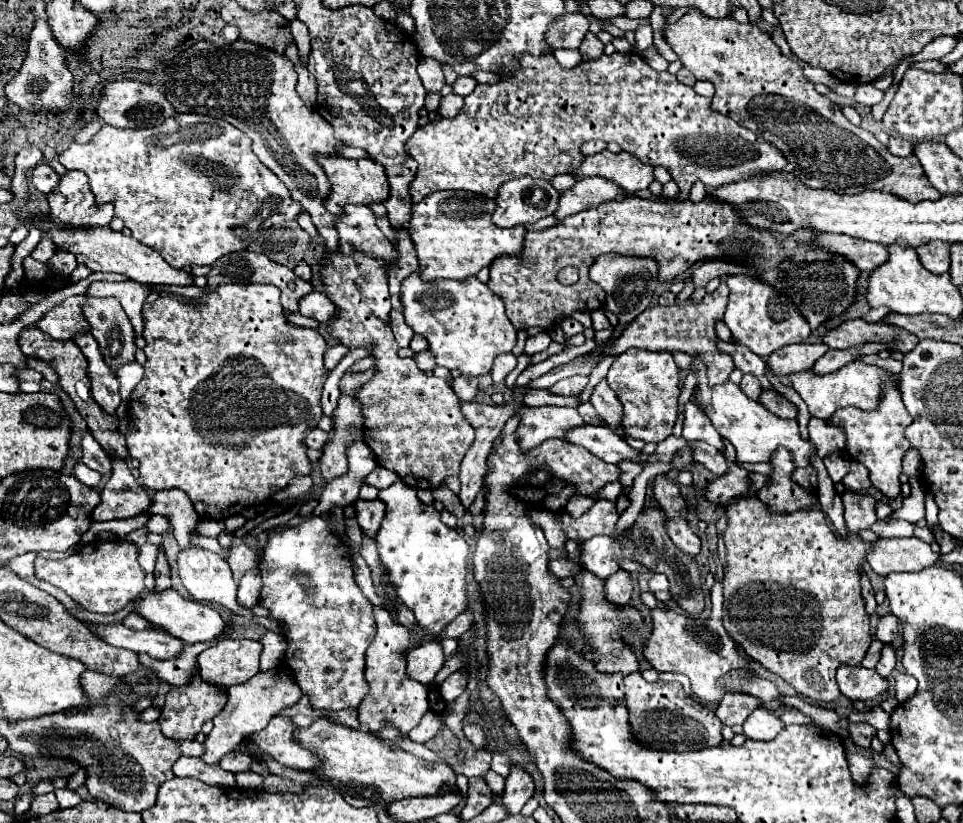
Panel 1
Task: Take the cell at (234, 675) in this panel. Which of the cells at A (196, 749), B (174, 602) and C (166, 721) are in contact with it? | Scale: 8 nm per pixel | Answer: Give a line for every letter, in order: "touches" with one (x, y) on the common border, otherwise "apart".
A: apart
B: touches (215, 641)
C: touches (209, 683)

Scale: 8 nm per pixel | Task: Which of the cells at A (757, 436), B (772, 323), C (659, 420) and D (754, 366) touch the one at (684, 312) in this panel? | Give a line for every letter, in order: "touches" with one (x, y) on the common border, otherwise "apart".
A: touches (707, 374)
B: touches (728, 299)
C: touches (643, 349)
D: touches (726, 353)

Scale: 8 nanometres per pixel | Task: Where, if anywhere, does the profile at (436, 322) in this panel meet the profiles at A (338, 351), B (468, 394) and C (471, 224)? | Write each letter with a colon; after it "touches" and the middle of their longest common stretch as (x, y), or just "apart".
A: apart
B: touches (470, 376)
C: touches (442, 278)

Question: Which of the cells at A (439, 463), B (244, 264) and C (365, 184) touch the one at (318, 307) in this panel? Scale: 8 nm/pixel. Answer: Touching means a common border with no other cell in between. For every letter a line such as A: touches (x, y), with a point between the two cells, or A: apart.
A: touches (333, 305)
B: touches (303, 296)
C: apart

